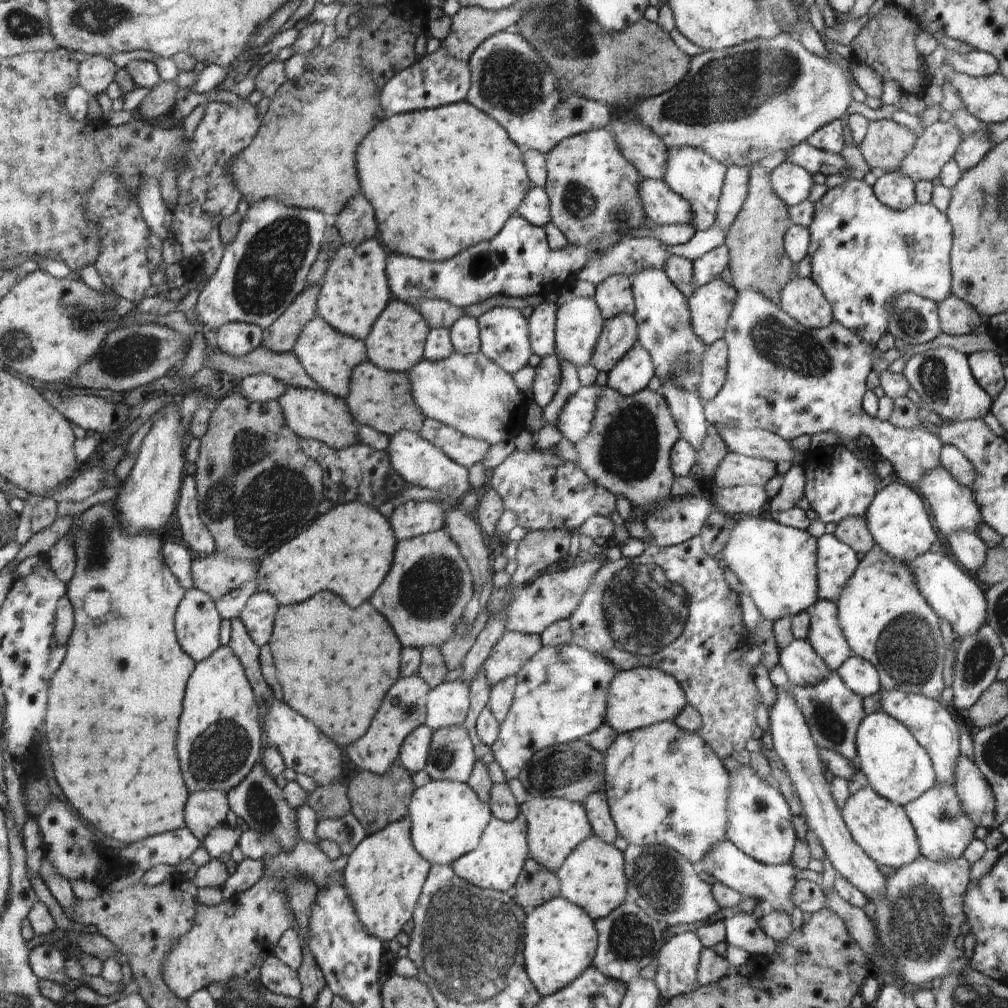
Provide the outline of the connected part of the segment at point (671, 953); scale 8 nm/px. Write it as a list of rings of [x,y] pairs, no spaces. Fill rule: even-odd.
[[[694,931],[676,935],[665,942],[660,956],[656,959],[657,969],[654,978],[662,999],[675,997],[670,996],[674,978],[678,978],[676,982],[680,982],[680,986],[684,982],[688,982],[688,986],[696,984],[700,952],[703,952],[702,943]]]

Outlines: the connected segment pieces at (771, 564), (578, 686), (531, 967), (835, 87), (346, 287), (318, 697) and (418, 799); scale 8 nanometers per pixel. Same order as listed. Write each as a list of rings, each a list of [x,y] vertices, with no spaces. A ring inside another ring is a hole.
[[[768,515],[747,516],[738,521],[731,530],[730,538],[723,548],[723,562],[747,586],[762,617],[773,623],[780,619],[792,618],[814,606],[819,600],[818,581],[818,539],[807,530],[781,525]]]
[[[574,642],[566,643],[559,647],[541,645],[540,650],[538,650],[530,660],[527,660],[527,662],[522,665],[522,668],[515,674],[517,683],[515,686],[513,703],[506,718],[500,723],[497,739],[491,746],[493,758],[498,761],[498,764],[500,764],[500,768],[502,768],[502,772],[504,772],[504,776],[507,780],[516,779],[518,775],[522,774],[523,768],[535,756],[536,751],[540,751],[543,748],[564,749],[568,744],[576,744],[576,740],[582,740],[584,734],[590,734],[590,732],[594,732],[597,728],[600,728],[602,723],[606,722],[608,691],[610,691],[611,682],[615,679],[615,676],[618,675],[618,672],[620,672],[620,670],[617,669],[607,658],[590,652],[587,648],[581,647]]]
[[[563,896],[550,899],[542,906],[529,911],[526,927],[527,943],[524,944],[524,960],[527,960],[527,964],[524,969],[541,997],[562,991],[594,964],[595,952],[598,950],[598,929],[595,927],[595,920],[585,909],[572,904],[572,901],[566,900]]]
[[[780,33],[779,39],[742,43],[741,45],[726,47],[725,49],[710,49],[709,51],[692,57],[690,70],[686,78],[684,78],[678,86],[671,88],[670,91],[662,95],[656,95],[648,99],[640,99],[638,103],[632,104],[632,110],[630,110],[630,112],[634,114],[636,121],[642,121],[644,125],[658,134],[668,149],[694,147],[711,154],[712,157],[725,165],[749,168],[758,162],[758,160],[764,160],[764,157],[767,156],[768,153],[780,152],[780,150],[786,151],[787,149],[799,146],[803,141],[808,140],[808,138],[814,135],[820,127],[824,127],[828,123],[840,119],[842,114],[846,113],[850,102],[853,100],[850,83],[841,67],[828,62],[827,54],[828,50],[826,50],[826,54],[822,57],[811,54],[800,43],[799,38],[793,37],[788,33]]]
[[[339,236],[336,243],[328,244],[331,258],[319,286],[318,316],[341,333],[364,341],[390,300],[386,252],[374,237],[351,245]]]
[[[320,592],[312,600],[278,606],[269,645],[286,704],[304,712],[333,741],[348,746],[362,738],[384,694],[398,680],[400,643],[370,600],[364,608],[348,608],[336,594]]]
[[[451,780],[430,781],[415,789],[409,806],[411,841],[420,856],[435,864],[450,865],[463,854],[474,851],[490,818],[491,808],[480,800],[468,783]]]

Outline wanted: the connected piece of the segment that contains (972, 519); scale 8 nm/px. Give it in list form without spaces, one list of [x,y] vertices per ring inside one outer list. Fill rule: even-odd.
[[[936,465],[921,481],[920,492],[931,504],[935,516],[936,526],[940,529],[943,541],[949,534],[958,531],[968,531],[978,534],[978,524],[983,522],[982,510],[975,499],[970,487],[961,485],[942,465]]]

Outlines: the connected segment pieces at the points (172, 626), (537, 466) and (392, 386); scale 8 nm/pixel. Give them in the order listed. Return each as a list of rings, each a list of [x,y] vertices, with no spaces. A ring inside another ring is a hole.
[[[114,501],[98,503],[85,511],[82,516],[83,520],[79,528],[74,528],[79,557],[77,558],[77,573],[69,584],[68,591],[75,606],[77,623],[68,644],[67,657],[59,668],[59,672],[54,678],[54,686],[51,688],[52,712],[48,718],[49,746],[52,746],[51,752],[54,756],[54,764],[56,764],[57,782],[67,798],[72,800],[71,804],[76,806],[88,821],[106,835],[131,845],[148,837],[179,831],[187,827],[187,804],[191,799],[192,792],[186,786],[180,756],[178,756],[178,728],[180,728],[180,718],[184,712],[184,698],[187,698],[188,685],[192,675],[195,674],[198,663],[195,657],[186,652],[180,642],[176,619],[178,619],[179,608],[183,600],[186,599],[188,590],[184,588],[183,582],[175,572],[172,572],[171,566],[167,563],[163,553],[165,544],[162,543],[158,534],[142,533],[135,537],[128,535],[123,530],[119,510]],[[94,590],[106,590],[111,593],[111,609],[100,618],[88,616],[88,610],[86,610],[86,600],[88,600],[90,592],[94,592]]]
[[[515,450],[492,470],[488,487],[496,490],[504,501],[505,510],[512,510],[514,523],[526,528],[527,531],[568,529],[572,532],[580,528],[590,516],[601,514],[608,517],[616,511],[615,494],[604,487],[597,486],[590,480],[587,473],[572,461],[565,460],[551,452],[522,452]]]
[[[368,360],[354,368],[350,394],[345,400],[357,424],[375,428],[389,437],[398,431],[419,433],[423,428],[423,423],[426,422],[426,416],[415,403],[410,373],[385,371]]]

